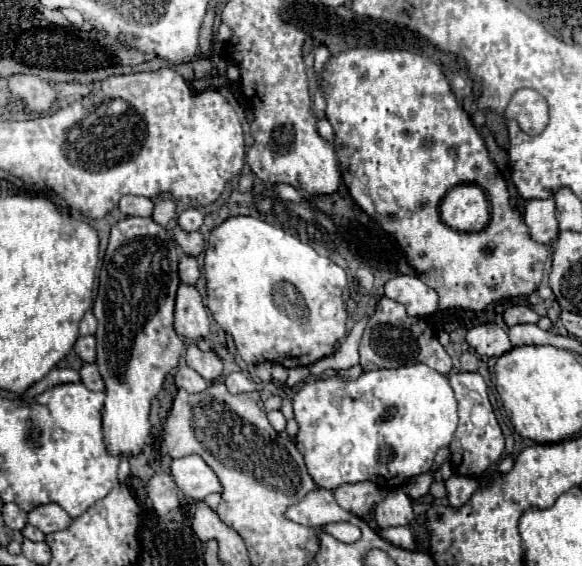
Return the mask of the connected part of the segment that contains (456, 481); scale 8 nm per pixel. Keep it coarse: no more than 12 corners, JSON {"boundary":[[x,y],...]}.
{"boundary":[[453,474],[444,484],[449,506],[461,508],[479,488],[475,478]]}

